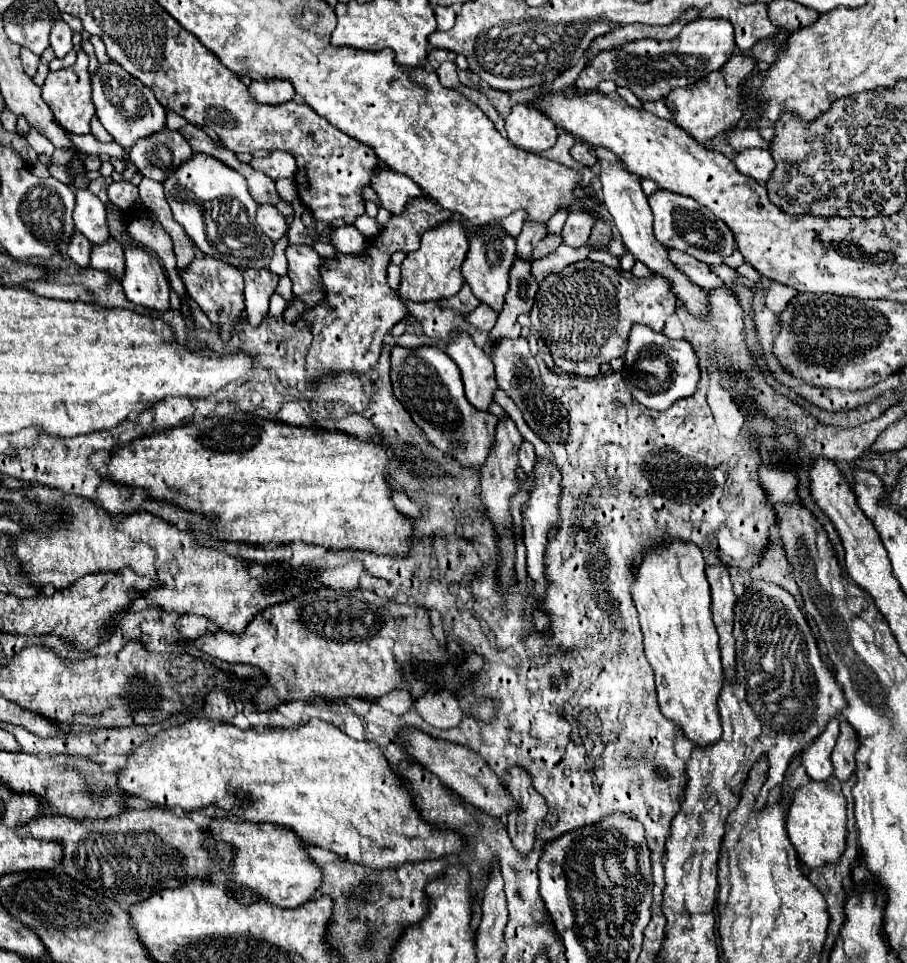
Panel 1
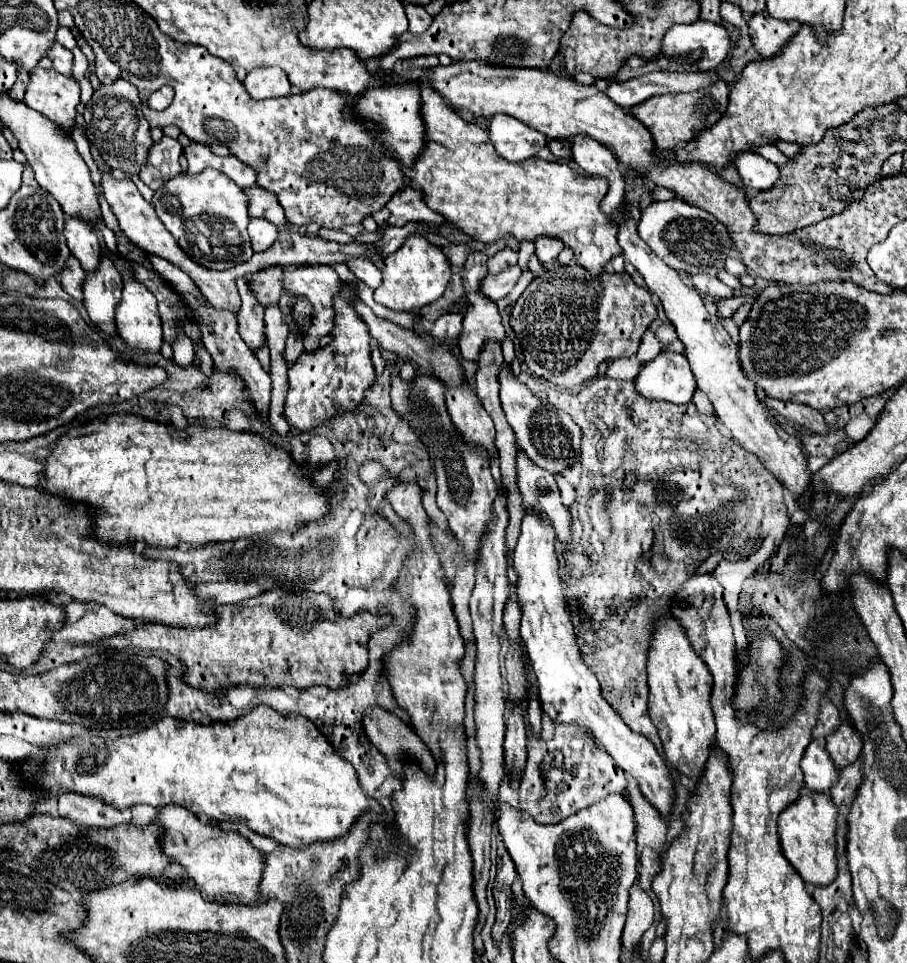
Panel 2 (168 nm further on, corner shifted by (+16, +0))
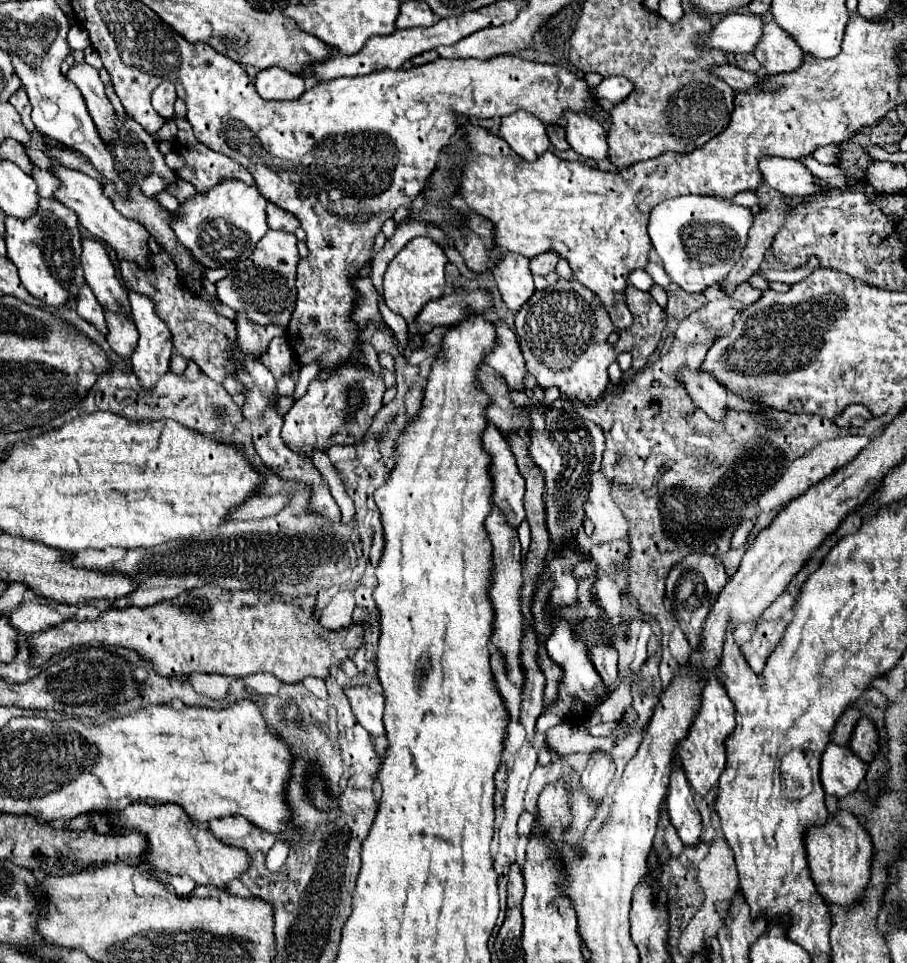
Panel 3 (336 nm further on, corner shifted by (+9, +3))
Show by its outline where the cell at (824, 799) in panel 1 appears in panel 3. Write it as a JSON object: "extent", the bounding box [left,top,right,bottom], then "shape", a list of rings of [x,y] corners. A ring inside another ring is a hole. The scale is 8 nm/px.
{"extent":[805,811,873,907],"shape":[[[837,811],[823,827],[809,829],[805,847],[811,875],[823,899],[839,907],[853,907],[863,897],[871,881],[873,843],[863,823],[847,811]]]}

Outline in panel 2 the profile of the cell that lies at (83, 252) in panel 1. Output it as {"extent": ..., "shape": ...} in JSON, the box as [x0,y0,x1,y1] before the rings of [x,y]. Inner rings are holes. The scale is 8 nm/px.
{"extent":[56,254,84,300],"shape":[[[70,254],[64,268],[60,270],[60,276],[56,276],[60,280],[60,284],[64,286],[64,290],[74,298],[74,300],[82,300],[82,280],[84,280],[84,270],[80,268],[80,262]]]}

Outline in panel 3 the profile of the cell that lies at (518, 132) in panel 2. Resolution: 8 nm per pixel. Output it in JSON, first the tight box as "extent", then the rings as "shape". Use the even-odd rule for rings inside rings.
{"extent":[501,111,551,161],"shape":[[[515,111],[501,119],[501,139],[527,161],[535,161],[551,145],[545,125],[527,111]]]}

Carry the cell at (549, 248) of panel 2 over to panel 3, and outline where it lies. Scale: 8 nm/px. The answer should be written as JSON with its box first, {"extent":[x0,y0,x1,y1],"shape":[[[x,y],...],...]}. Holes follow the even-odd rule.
{"extent":[529,251,559,277],"shape":[[[549,251],[549,253],[541,253],[539,257],[533,257],[533,259],[531,259],[529,269],[531,269],[533,275],[545,277],[545,275],[549,275],[551,271],[555,271],[557,261],[559,261],[559,257],[557,257],[555,253],[551,253],[551,251]]]}

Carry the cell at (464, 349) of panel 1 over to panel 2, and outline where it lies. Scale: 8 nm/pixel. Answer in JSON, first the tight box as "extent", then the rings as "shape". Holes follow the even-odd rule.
{"extent":[446,384,494,456],"shape":[[[468,384],[464,388],[446,388],[446,406],[464,440],[482,444],[494,456],[494,424],[474,388],[468,388]]]}

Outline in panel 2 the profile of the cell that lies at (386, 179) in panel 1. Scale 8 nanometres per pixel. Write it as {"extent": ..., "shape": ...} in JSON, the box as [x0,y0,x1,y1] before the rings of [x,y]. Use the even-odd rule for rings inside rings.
{"extent":[386,186,444,230],"shape":[[[410,186],[396,192],[396,196],[392,196],[392,200],[388,200],[386,208],[392,214],[388,220],[390,226],[404,226],[404,224],[416,220],[416,222],[426,222],[432,230],[436,230],[444,222],[444,218],[440,214],[436,214],[434,210],[430,210],[426,206],[424,196],[420,196],[420,192]]]}

